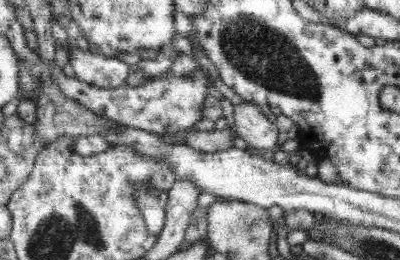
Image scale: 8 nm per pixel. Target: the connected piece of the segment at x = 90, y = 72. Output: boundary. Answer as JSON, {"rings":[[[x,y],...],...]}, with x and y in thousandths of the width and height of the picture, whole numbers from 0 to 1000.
{"rings":[[[183,177],[170,181],[170,212],[190,304],[258,342],[318,331],[325,269],[308,235]]]}

